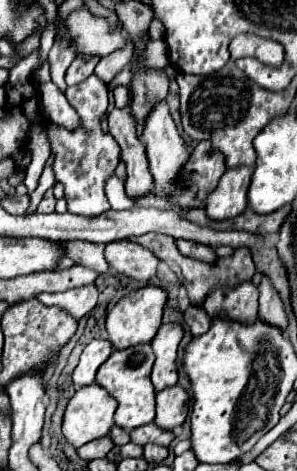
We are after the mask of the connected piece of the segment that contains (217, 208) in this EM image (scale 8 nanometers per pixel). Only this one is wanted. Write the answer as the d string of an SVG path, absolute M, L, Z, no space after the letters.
M254 166L228 168L216 190L206 198L206 214L214 220L234 218L246 210L246 188L250 186L250 176Z

